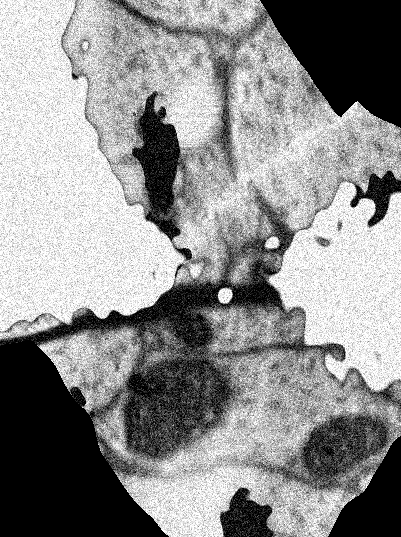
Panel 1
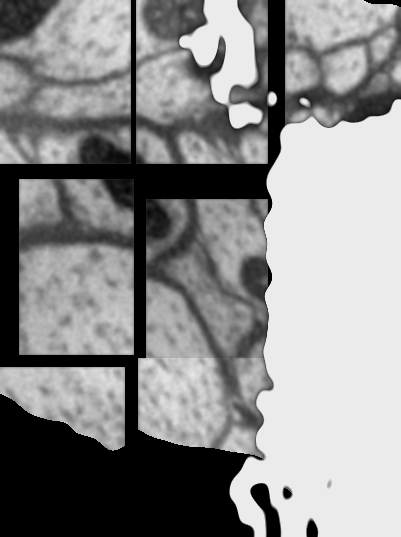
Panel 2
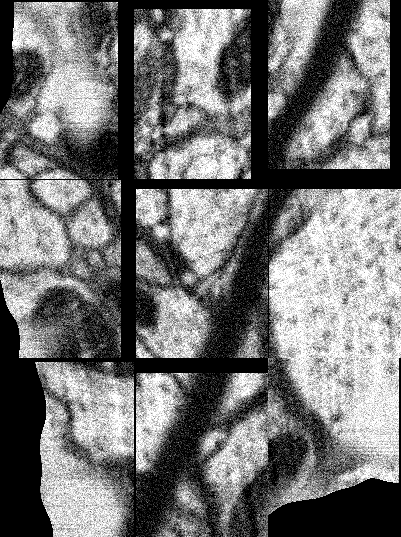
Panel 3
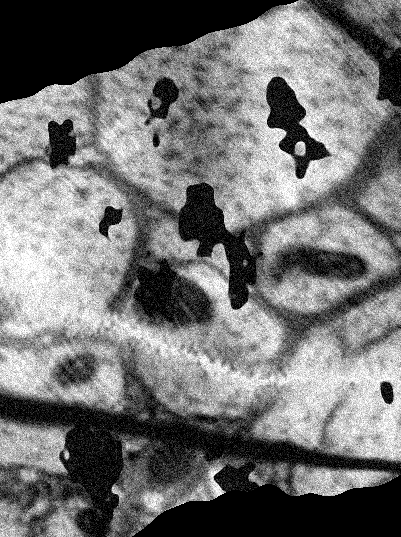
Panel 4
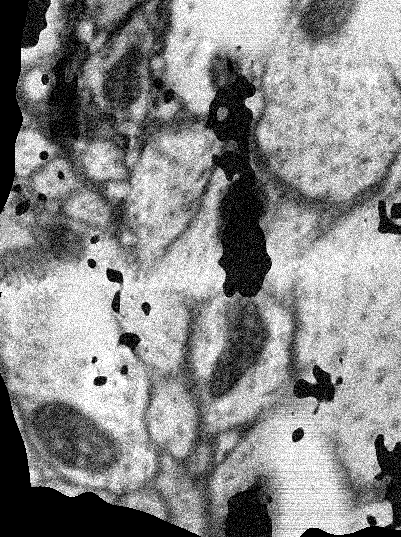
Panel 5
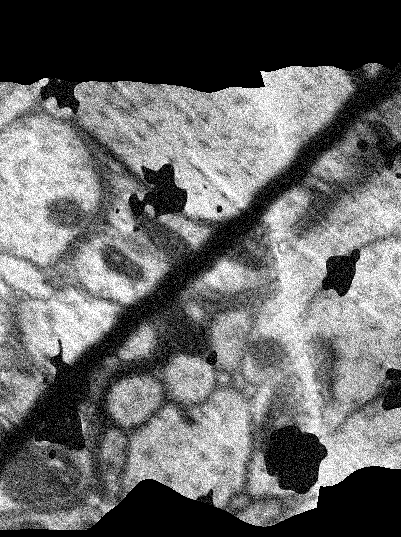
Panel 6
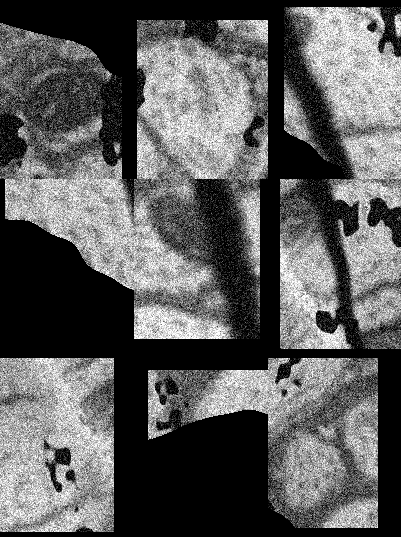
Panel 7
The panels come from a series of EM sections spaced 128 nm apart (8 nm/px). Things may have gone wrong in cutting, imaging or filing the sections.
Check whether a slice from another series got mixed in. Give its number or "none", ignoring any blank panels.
none

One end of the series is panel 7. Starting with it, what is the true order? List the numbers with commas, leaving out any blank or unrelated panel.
7, 6, 1, 2, 3, 5, 4

